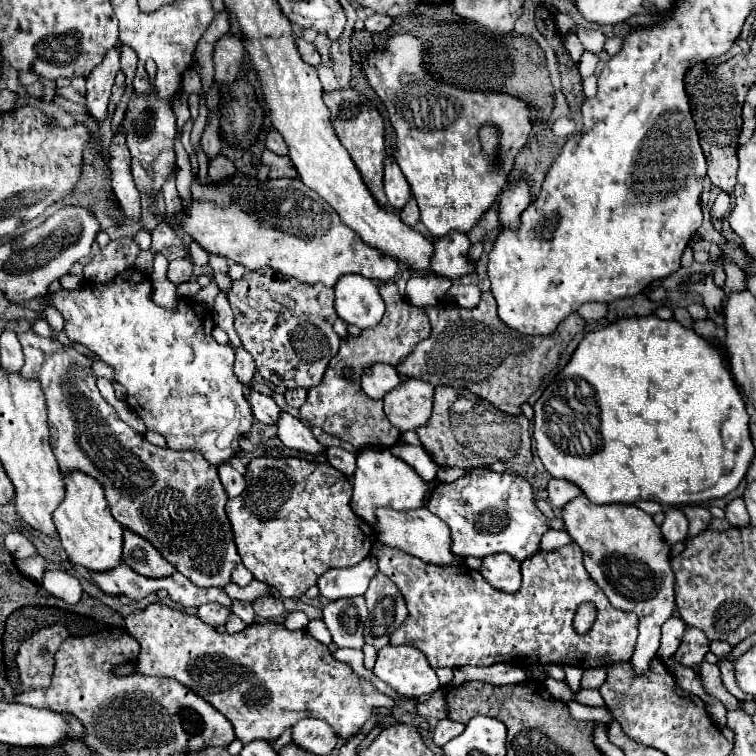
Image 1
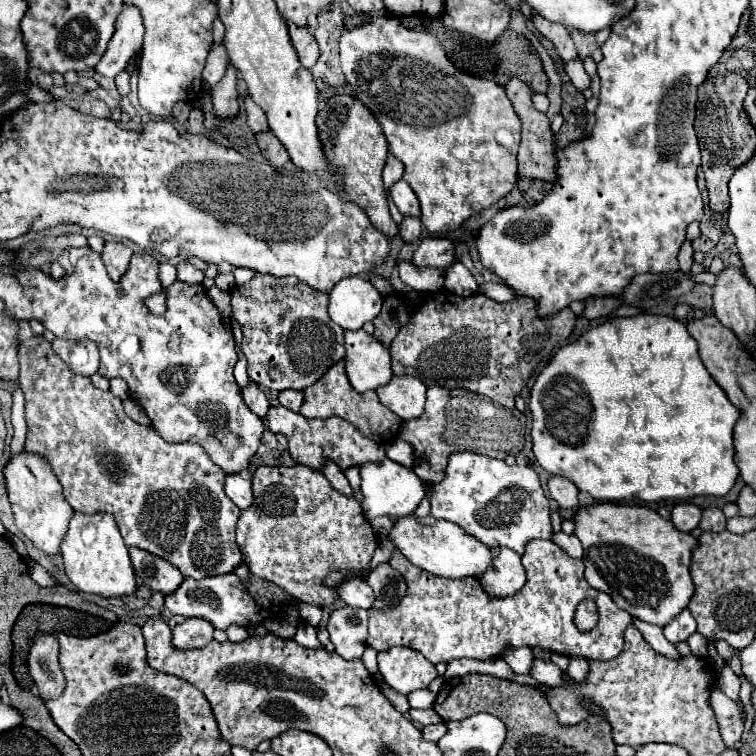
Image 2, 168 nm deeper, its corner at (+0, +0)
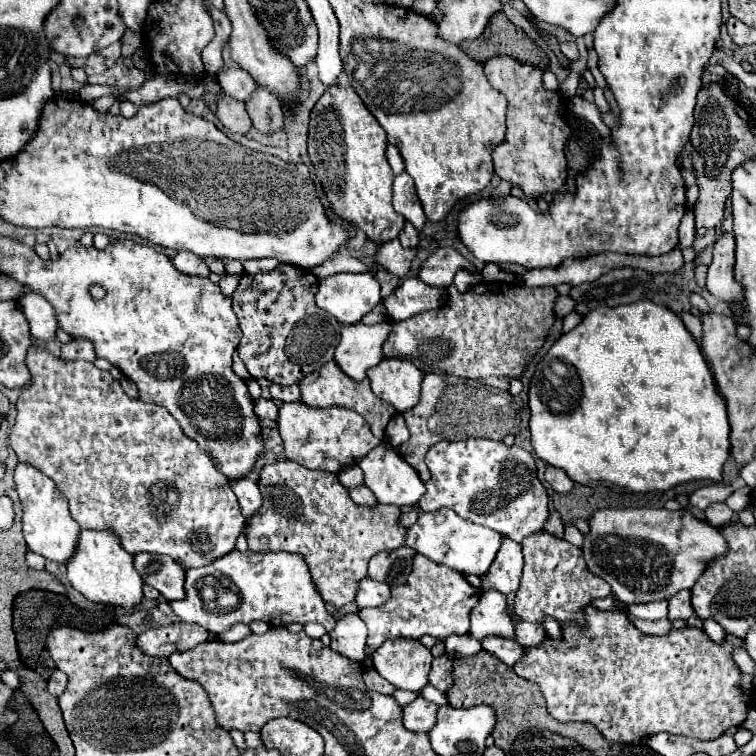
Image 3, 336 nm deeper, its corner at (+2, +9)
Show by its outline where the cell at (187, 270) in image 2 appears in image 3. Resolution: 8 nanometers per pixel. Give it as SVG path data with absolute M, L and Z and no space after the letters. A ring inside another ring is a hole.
M179 251L173 257L173 265L183 271L185 275L197 275L197 277L209 277L209 267L203 259L197 259L197 255L189 251Z

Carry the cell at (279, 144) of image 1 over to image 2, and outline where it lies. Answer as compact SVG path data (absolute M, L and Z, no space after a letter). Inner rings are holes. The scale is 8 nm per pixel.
M251 98L245 100L245 110L247 110L247 124L249 124L249 128L251 128L255 134L269 130L267 122L265 122L265 120L267 120L265 114L261 112L261 108L259 108Z

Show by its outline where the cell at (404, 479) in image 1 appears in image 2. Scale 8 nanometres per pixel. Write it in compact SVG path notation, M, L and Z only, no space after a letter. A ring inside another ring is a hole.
M385 458L381 462L361 466L361 494L363 494L361 508L367 520L373 520L377 516L389 516L395 520L413 514L421 498L425 496L425 490L423 480L411 468L403 468L401 464Z

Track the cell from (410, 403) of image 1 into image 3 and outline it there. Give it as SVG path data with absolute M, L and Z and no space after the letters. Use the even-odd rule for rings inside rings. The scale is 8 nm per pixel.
M383 359L367 371L367 377L373 393L391 403L399 413L417 405L423 373L407 359Z

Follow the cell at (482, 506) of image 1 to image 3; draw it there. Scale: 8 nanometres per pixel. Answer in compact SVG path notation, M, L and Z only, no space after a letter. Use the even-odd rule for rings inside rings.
M493 439L439 441L427 451L425 463L431 479L425 483L427 493L419 501L421 511L447 507L459 517L491 527L515 543L543 529L549 515L549 497L537 479L537 467L529 451Z

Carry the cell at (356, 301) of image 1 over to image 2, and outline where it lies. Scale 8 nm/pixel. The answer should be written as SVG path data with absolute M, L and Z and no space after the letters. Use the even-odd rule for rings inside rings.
M347 276L329 292L329 316L343 330L359 330L381 312L383 298L361 276Z

